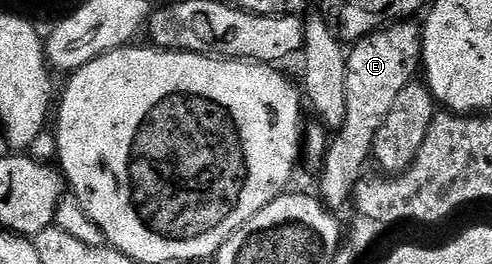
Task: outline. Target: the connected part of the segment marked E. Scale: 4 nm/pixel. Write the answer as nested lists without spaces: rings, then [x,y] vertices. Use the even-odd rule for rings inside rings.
[[[414,22],[391,24],[381,32],[365,36],[349,49],[348,66],[348,114],[344,126],[337,129],[338,136],[329,141],[324,157],[322,192],[320,199],[327,208],[339,210],[351,203],[354,188],[367,171],[366,163],[372,160],[376,134],[388,119],[388,113],[400,90],[408,86],[419,75],[422,68],[422,28]],[[366,168],[366,169],[365,169]]]

